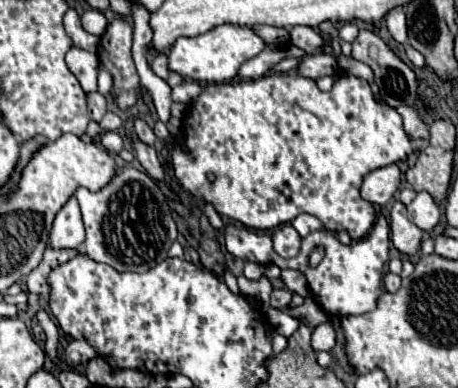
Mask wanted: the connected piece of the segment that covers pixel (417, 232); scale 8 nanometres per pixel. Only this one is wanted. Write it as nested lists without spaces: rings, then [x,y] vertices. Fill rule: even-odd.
[[[401,201],[391,207],[391,241],[405,255],[417,255],[421,249],[423,231],[407,219],[407,209]]]

